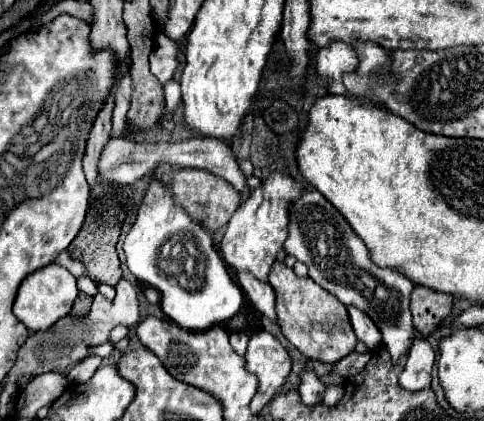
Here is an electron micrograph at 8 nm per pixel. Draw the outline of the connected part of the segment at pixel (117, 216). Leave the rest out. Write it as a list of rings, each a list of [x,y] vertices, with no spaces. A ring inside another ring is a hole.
[[[98,181],[90,195],[92,195],[92,201],[90,201],[90,209],[86,213],[86,219],[84,219],[84,239],[78,235],[70,247],[68,247],[68,253],[78,259],[80,263],[84,263],[86,271],[88,271],[88,277],[94,281],[94,283],[106,283],[106,285],[116,285],[122,277],[122,269],[120,269],[120,259],[118,259],[118,253],[116,253],[116,241],[120,237],[120,227],[122,227],[122,221],[124,221],[124,215],[126,215],[126,197],[124,197],[124,187],[116,185],[116,183],[108,183],[108,181]]]

